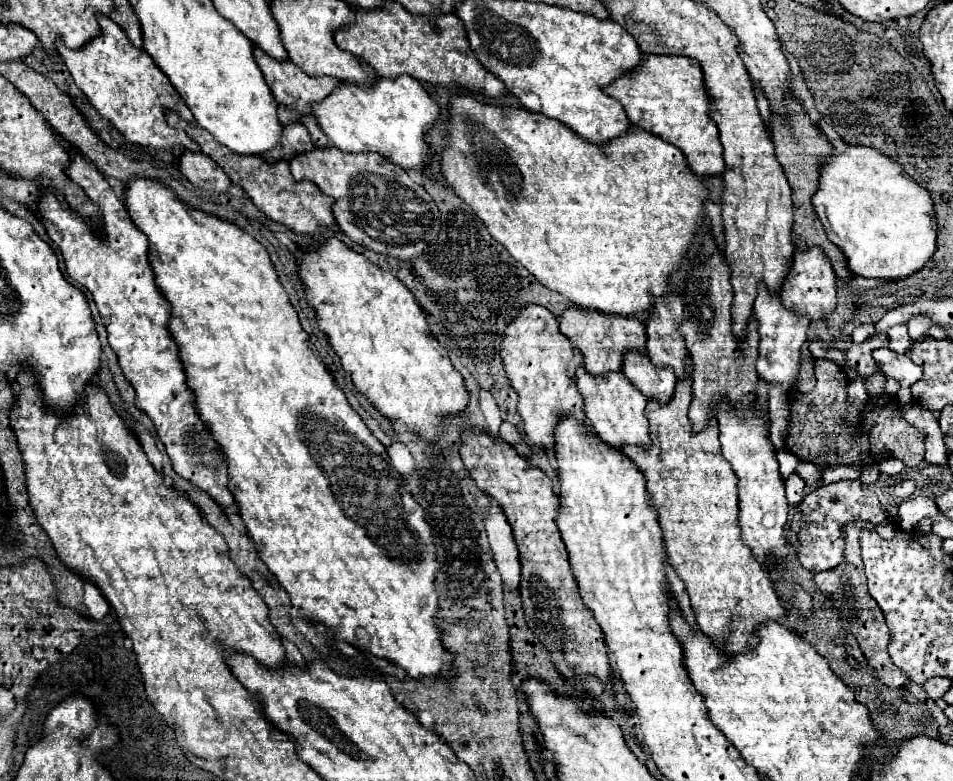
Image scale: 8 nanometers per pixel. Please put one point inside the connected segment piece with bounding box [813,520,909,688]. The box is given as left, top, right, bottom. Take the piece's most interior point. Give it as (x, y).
(845, 584)

